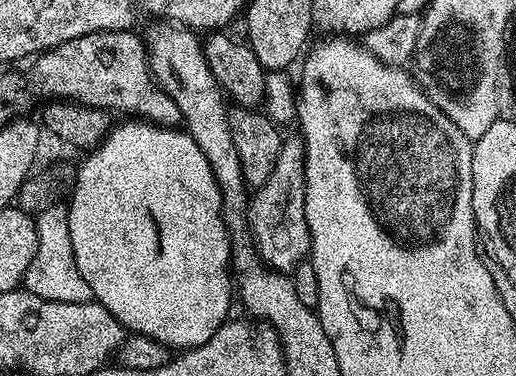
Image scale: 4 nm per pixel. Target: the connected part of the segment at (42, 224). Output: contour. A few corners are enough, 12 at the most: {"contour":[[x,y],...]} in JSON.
{"contour":[[68,208],[34,217],[23,288],[52,302],[93,298],[72,251]]}

